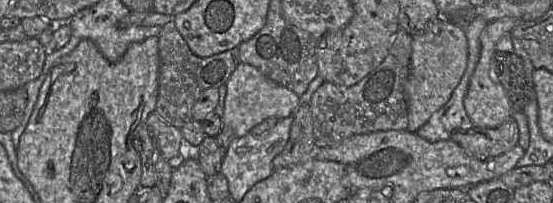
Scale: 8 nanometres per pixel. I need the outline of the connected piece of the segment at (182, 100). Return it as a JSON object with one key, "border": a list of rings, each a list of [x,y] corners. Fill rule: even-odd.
{"border":[[[173,21],[162,27],[158,44],[159,86],[154,112],[166,123],[181,129],[193,119],[192,108],[204,90],[218,89],[221,85],[226,85],[233,71],[241,63],[239,49],[235,47],[207,58],[198,57],[191,51]]]}

